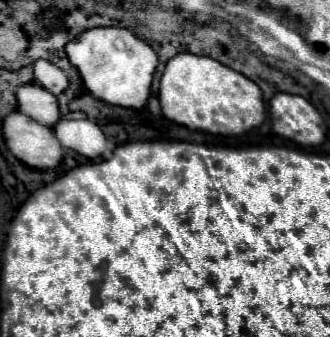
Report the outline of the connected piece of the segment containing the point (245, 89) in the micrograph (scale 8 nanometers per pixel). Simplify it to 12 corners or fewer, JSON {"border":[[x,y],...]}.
{"border":[[209,56],[167,62],[165,118],[219,136],[265,120],[261,88]]}

